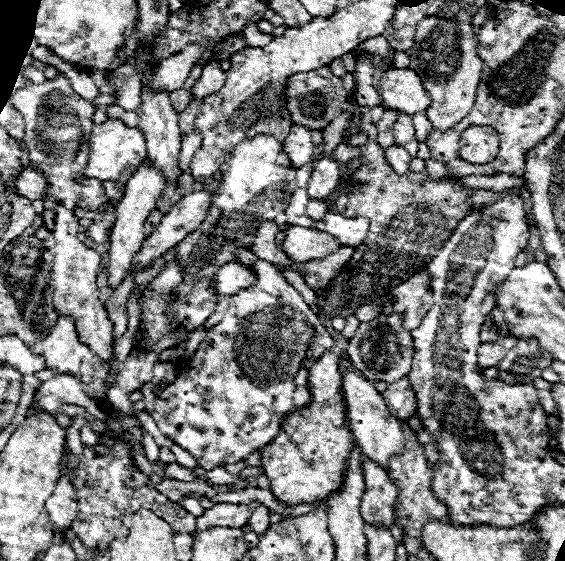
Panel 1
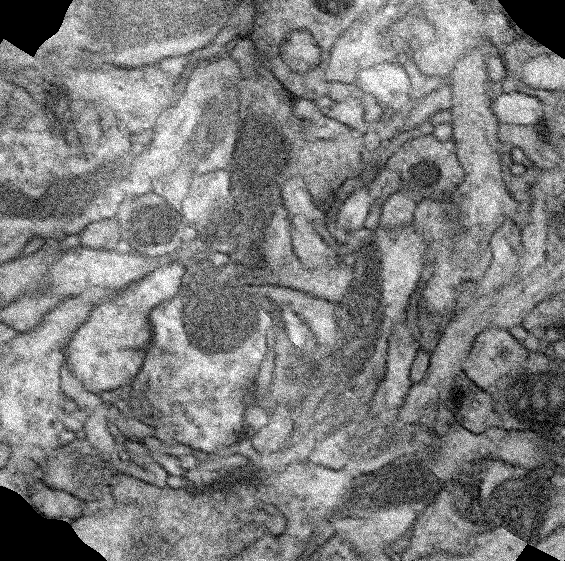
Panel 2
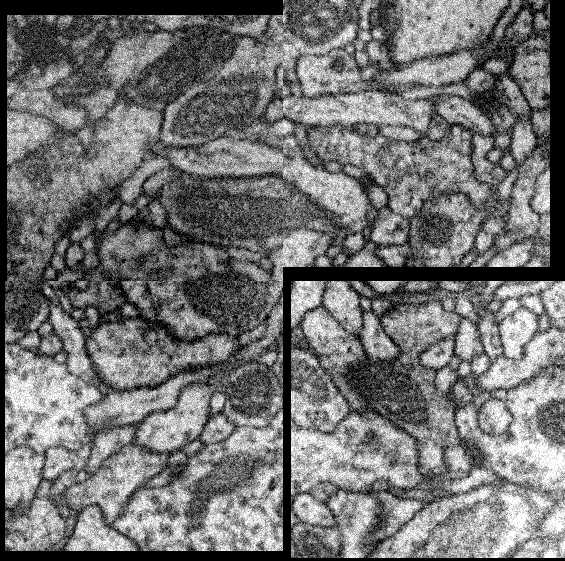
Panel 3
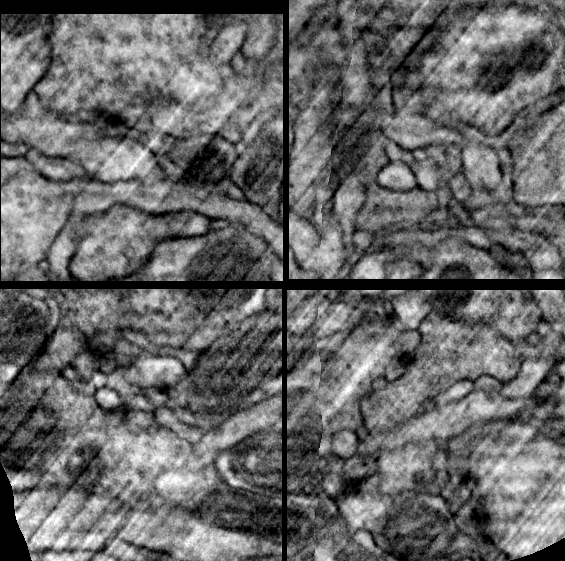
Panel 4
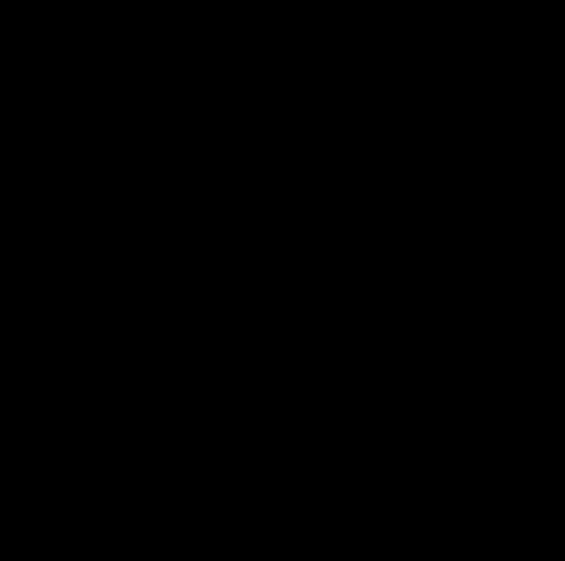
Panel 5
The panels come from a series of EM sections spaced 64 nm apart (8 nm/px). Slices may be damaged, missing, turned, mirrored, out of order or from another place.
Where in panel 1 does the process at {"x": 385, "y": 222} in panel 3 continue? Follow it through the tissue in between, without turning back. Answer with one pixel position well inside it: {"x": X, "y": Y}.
{"x": 300, "y": 147}

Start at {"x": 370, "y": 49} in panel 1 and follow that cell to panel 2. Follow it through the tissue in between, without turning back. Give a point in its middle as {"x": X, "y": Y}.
{"x": 420, "y": 84}

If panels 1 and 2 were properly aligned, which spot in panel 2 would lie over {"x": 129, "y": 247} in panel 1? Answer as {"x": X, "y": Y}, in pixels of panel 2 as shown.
{"x": 410, "y": 403}

